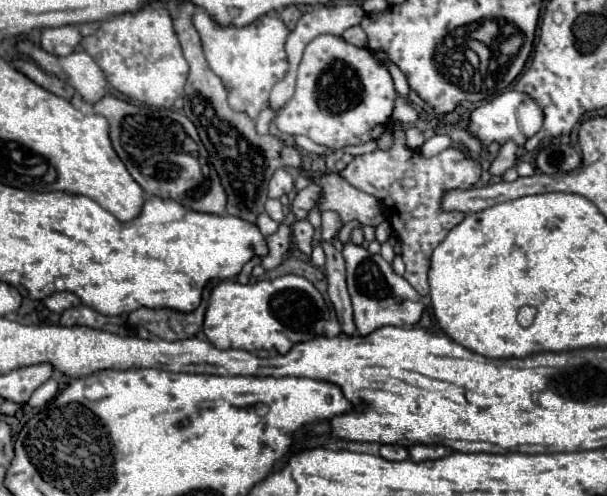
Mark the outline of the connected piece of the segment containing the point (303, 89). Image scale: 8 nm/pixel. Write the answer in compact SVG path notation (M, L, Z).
M319 35L315 37L303 53L297 71L297 85L293 97L279 109L277 113L277 129L289 135L305 135L319 145L327 145L331 149L341 149L345 145L365 143L377 139L377 129L385 131L385 125L391 117L395 101L395 87L391 81L389 71L373 59L369 49L359 49L337 35Z

